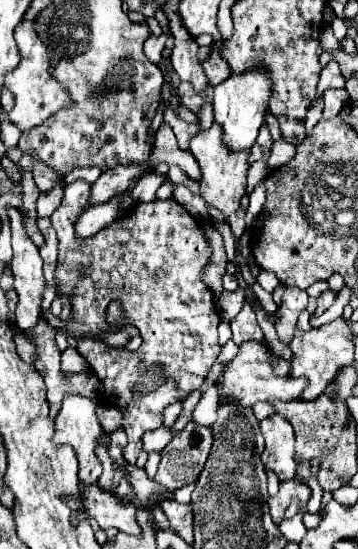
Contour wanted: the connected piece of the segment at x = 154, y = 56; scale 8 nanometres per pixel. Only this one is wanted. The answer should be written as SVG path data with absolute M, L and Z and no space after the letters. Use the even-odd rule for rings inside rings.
M162 33L159 37L150 37L144 43L145 56L156 66L160 66L164 62L162 51L165 48L165 44L170 35Z

